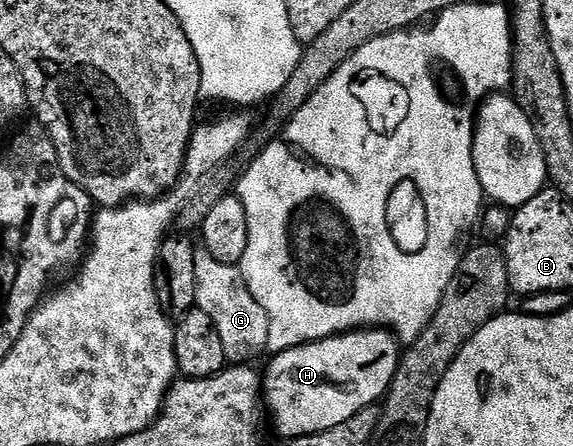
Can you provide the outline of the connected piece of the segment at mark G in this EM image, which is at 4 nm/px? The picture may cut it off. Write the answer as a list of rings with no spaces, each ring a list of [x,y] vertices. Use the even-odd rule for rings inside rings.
[[[204,246],[199,247],[196,251],[196,298],[194,303],[200,310],[204,310],[204,314],[208,314],[208,318],[212,318],[216,331],[220,333],[220,342],[224,346],[226,359],[231,365],[249,365],[258,355],[266,352],[268,314],[264,314],[264,306],[260,306],[260,302],[256,302],[256,298],[252,298],[252,290],[248,290],[248,286],[244,282],[241,267],[216,262],[216,258],[212,258],[212,254]]]

